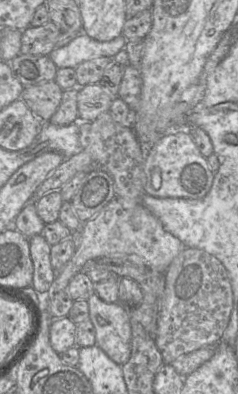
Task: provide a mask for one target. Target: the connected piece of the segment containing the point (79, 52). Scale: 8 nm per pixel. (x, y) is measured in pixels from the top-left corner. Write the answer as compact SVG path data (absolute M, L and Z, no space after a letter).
M81 32L69 44L55 48L48 55L57 68L76 68L84 61L98 57L114 58L126 45L121 35L111 41L100 42Z

